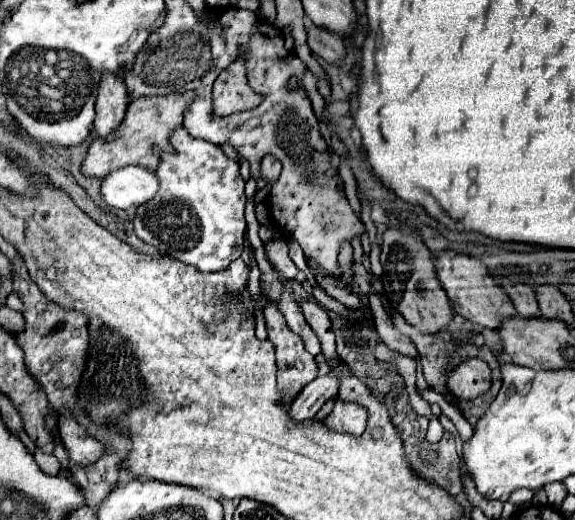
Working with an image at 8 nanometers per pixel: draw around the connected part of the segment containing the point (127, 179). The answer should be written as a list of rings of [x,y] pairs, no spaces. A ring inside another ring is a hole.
[[[127,166],[123,170],[113,170],[99,180],[99,194],[105,204],[117,210],[131,210],[155,196],[159,182],[155,182],[155,172],[141,166]]]

